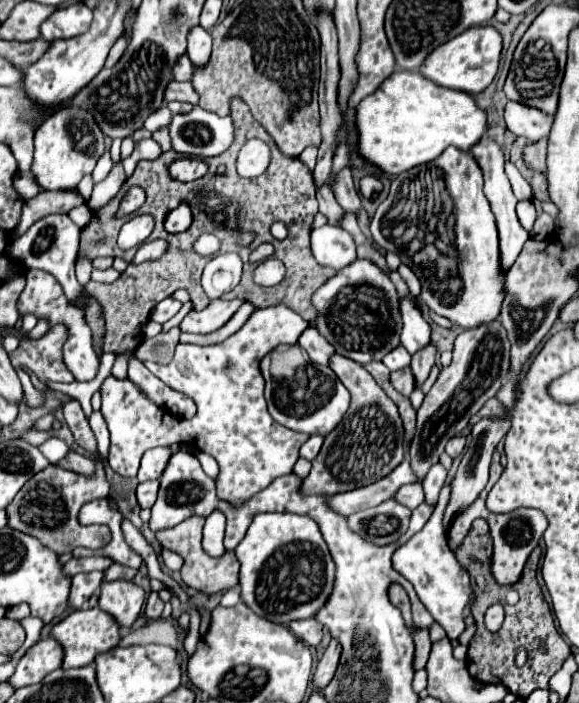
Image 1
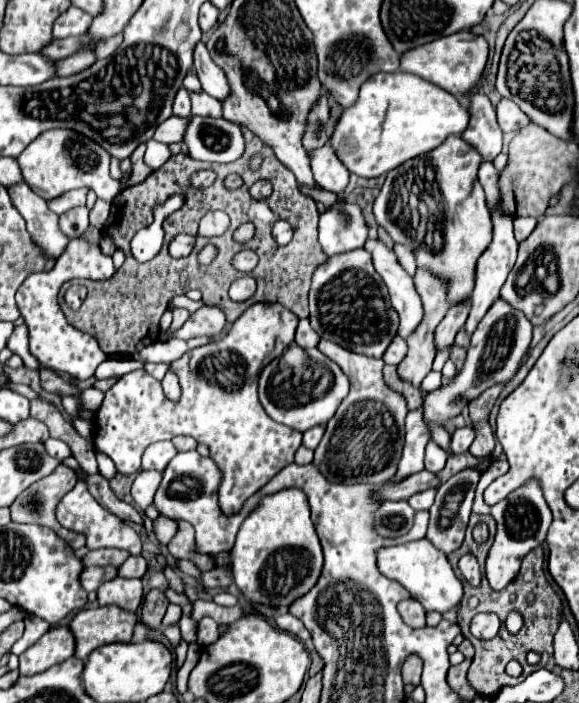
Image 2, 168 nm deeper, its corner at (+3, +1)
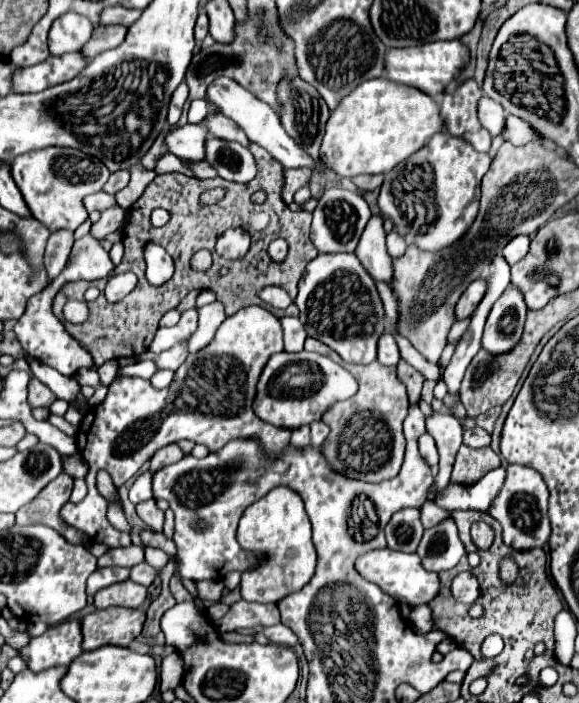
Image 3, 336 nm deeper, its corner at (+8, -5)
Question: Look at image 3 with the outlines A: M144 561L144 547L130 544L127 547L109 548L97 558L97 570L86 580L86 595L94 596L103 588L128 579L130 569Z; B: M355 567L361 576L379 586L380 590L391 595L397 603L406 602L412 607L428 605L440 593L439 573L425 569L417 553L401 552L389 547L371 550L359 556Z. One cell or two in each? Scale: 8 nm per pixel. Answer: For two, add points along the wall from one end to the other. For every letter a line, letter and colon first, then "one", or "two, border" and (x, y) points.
A: two, border (98, 567), (123, 566), (129, 569)
B: one

